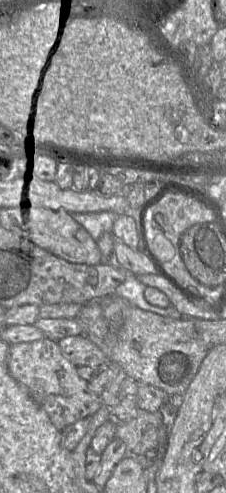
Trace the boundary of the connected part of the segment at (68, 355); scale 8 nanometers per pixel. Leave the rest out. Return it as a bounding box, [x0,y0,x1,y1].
[58,335,107,367]

